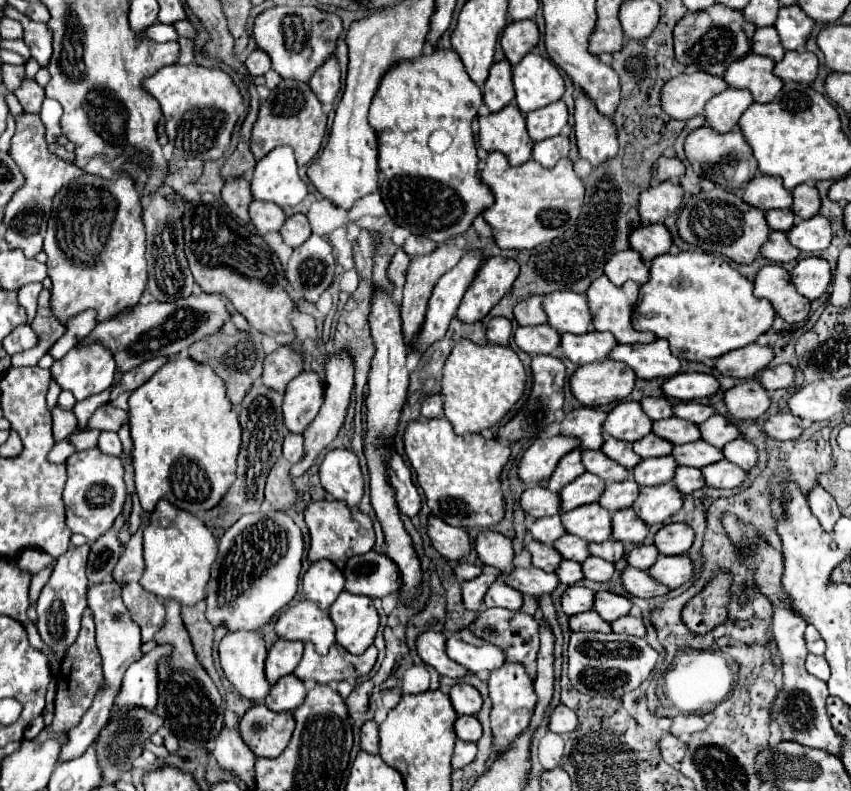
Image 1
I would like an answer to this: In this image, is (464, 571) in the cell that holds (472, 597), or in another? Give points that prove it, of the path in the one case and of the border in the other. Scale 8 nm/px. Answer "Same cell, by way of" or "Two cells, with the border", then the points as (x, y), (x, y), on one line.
Two cells, with the border (461, 583), (477, 578), (482, 573), (481, 567)

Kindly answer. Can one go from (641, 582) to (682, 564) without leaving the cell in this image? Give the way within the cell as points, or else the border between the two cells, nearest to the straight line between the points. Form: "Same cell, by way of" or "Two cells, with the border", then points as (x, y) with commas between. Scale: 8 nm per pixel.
Two cells, with the border (648, 571), (648, 574), (656, 582), (671, 589)

